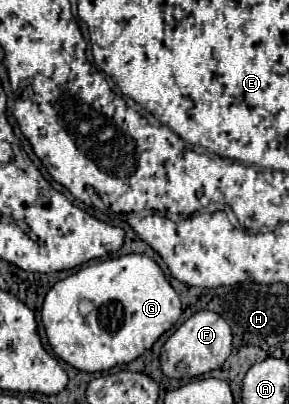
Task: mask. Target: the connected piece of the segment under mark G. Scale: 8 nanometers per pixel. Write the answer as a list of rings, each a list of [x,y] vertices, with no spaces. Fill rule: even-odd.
[[[120,255],[120,257],[110,257],[108,261],[100,261],[94,265],[82,267],[78,273],[58,281],[44,299],[42,305],[42,323],[44,331],[48,337],[48,343],[52,345],[54,353],[66,361],[68,365],[96,373],[96,371],[108,371],[116,365],[124,365],[140,357],[144,351],[148,351],[162,333],[174,327],[174,323],[182,315],[182,305],[178,293],[172,289],[170,281],[166,279],[164,271],[156,261],[152,261],[146,255]],[[82,299],[88,299],[94,303],[96,311],[86,315],[86,319],[78,313],[78,303]]]

